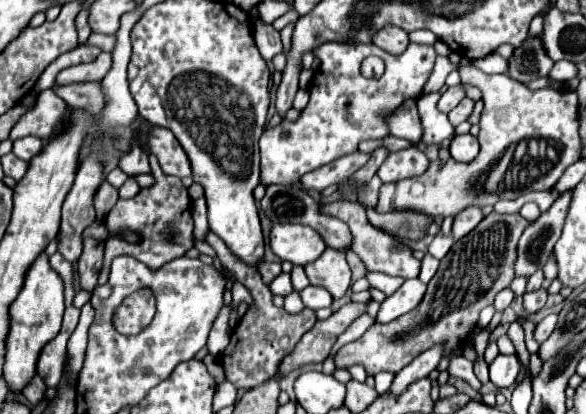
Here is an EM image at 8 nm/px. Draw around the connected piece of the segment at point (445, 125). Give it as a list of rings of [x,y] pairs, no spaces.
[[[428,92],[418,100],[418,112],[424,126],[422,142],[426,144],[442,144],[454,134],[448,116],[438,110],[438,100],[440,100],[440,92]]]

